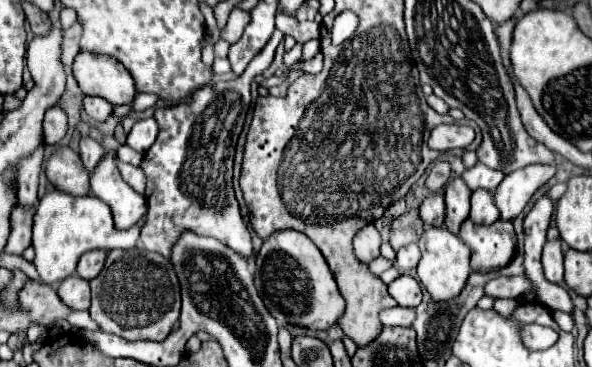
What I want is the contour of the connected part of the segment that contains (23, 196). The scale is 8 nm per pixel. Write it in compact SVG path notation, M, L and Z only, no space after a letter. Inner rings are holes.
M41 142L35 152L27 158L21 158L19 176L17 176L17 202L21 206L35 206L37 204L37 186L39 186L39 172L43 164L45 142Z

